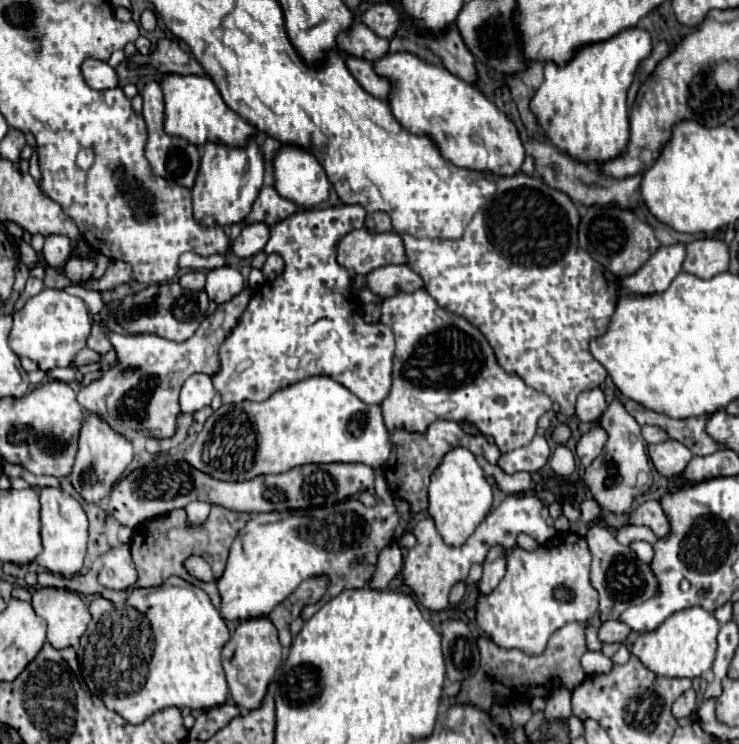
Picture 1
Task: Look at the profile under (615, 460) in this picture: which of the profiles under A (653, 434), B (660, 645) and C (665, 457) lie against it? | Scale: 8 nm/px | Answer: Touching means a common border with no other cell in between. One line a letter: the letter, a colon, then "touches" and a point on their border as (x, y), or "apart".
A: touches (642, 435)
B: apart
C: touches (648, 455)

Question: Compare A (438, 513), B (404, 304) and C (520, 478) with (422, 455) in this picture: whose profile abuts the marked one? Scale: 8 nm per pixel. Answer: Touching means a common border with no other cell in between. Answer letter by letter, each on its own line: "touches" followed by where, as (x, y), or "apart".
A: touches (441, 463)
B: touches (427, 428)
C: touches (488, 461)

